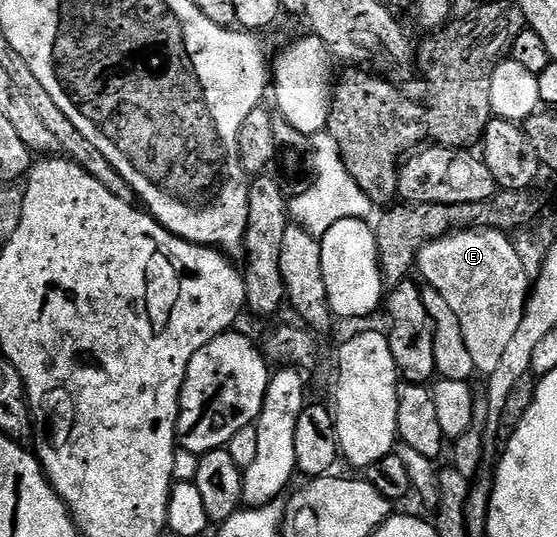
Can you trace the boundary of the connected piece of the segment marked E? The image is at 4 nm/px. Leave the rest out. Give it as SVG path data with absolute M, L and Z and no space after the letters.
M459 230L434 242L428 242L417 254L416 269L425 277L424 285L439 292L451 312L459 316L459 328L463 328L463 340L467 344L468 361L473 362L481 376L495 372L519 320L523 320L525 304L529 300L531 279L523 272L523 260L519 256L514 239L503 230Z

